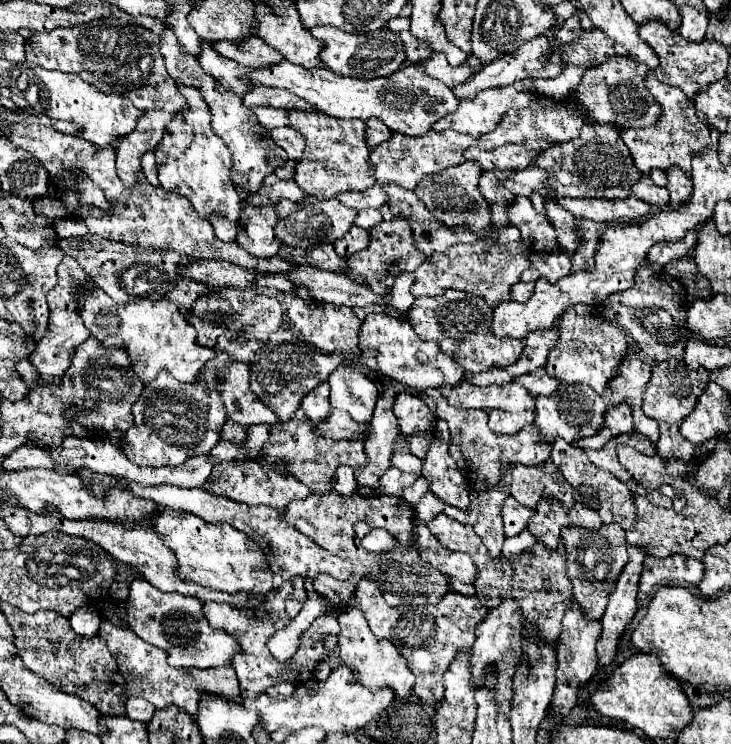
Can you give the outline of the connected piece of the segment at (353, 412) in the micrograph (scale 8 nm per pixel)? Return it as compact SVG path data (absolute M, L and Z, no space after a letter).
M340 366L328 378L330 384L330 406L348 412L356 422L370 422L378 390L374 382L364 376L358 368Z

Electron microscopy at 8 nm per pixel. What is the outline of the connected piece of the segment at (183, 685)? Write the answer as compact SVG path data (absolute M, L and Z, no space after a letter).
M102 620L98 636L102 636L108 642L110 652L117 656L117 663L122 663L118 669L126 672L126 668L134 668L134 674L124 674L126 682L128 682L128 690L114 690L114 694L120 700L128 700L134 696L146 698L150 704L154 704L158 710L174 704L180 710L188 712L188 714L196 714L198 708L198 694L202 690L212 692L212 694L222 694L222 696L230 696L234 700L240 700L240 688L238 688L238 678L234 674L232 666L220 666L220 668L188 668L188 670L180 670L180 668L172 668L168 664L168 654L156 646L150 646L148 642L144 642L142 638L138 638L130 628L124 626L116 626L110 620Z

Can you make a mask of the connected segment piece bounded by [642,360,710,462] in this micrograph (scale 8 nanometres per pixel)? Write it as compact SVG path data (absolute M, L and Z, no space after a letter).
M682 360L674 362L660 362L652 368L652 378L648 382L648 388L644 392L642 410L646 416L658 420L660 426L660 440L658 440L658 456L662 458L680 458L680 460L692 460L694 458L694 444L686 442L680 434L680 424L686 414L694 408L694 402L698 400L698 394L706 388L708 374L705 368L698 370L686 370L686 364Z

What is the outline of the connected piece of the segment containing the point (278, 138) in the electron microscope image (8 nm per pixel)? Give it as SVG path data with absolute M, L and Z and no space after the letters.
M284 126L284 128L272 130L270 136L272 136L272 140L274 140L280 148L286 150L286 154L288 154L290 160L302 158L304 142L302 142L302 136L298 136L298 132L292 132L292 130L288 130L288 126Z

